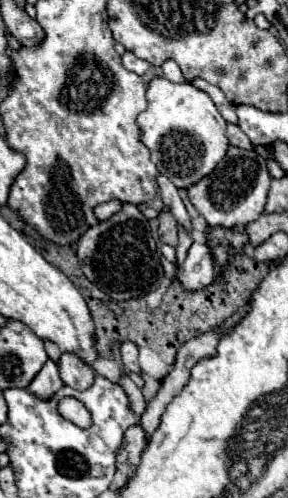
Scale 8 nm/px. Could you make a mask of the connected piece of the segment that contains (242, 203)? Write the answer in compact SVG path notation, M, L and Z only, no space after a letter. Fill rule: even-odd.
M230 146L224 160L206 178L202 178L202 182L196 182L186 192L190 192L190 202L206 218L210 226L242 228L262 214L268 186L270 186L270 174L268 174L266 160L254 150L242 150Z

